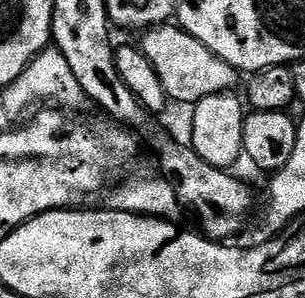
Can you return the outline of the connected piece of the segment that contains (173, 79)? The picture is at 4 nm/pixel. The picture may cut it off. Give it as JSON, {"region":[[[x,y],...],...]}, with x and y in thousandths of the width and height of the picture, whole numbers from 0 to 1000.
{"region":[[[538,81],[485,97],[466,128],[469,181],[489,201],[489,215],[502,215],[515,255],[528,255],[528,282],[564,346],[636,349],[662,329],[682,329],[702,315],[741,315],[761,299],[757,285],[777,258],[770,225],[725,201],[695,168],[672,161],[659,134],[620,121],[584,84]]]}

